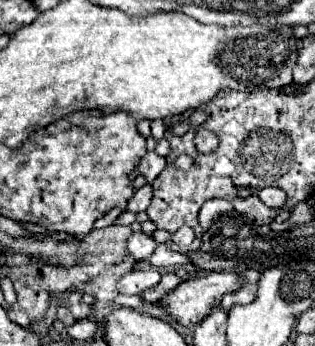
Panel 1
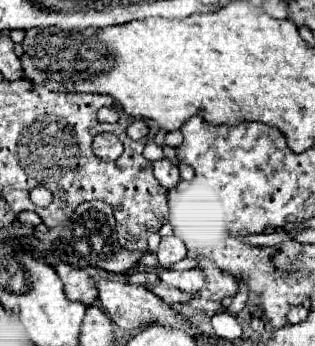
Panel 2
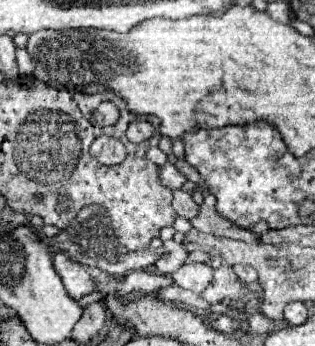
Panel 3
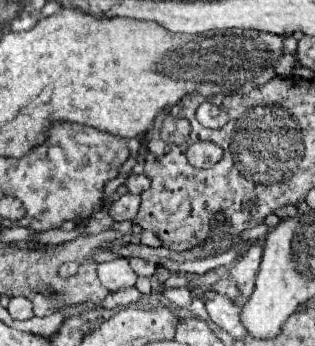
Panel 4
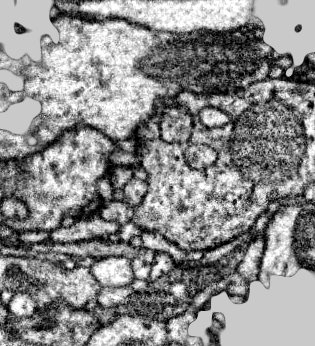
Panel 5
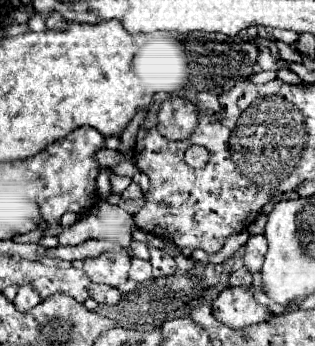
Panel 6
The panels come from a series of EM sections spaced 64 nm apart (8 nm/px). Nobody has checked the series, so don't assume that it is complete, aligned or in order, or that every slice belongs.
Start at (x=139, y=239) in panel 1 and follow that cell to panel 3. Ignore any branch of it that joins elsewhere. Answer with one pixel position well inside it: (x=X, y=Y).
(x=175, y=257)

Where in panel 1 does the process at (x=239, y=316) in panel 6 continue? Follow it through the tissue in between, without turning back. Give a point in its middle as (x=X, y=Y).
(x=210, y=338)

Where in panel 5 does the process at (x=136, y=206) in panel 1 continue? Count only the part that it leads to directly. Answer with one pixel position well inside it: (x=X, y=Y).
(x=117, y=212)

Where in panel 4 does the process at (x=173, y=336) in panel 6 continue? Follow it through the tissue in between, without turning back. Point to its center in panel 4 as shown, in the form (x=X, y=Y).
(x=192, y=331)

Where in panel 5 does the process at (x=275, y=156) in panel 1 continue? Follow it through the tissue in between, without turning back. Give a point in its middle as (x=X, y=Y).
(x=279, y=139)

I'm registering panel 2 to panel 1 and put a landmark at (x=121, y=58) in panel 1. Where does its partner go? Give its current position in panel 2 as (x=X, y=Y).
(x=193, y=58)

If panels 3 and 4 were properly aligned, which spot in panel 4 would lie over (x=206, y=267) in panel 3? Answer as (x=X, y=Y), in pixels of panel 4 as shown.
(x=108, y=267)

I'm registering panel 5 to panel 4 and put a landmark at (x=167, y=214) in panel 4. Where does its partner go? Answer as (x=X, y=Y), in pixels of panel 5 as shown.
(x=167, y=214)

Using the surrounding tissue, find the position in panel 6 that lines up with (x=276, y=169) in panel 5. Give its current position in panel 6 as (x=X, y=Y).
(x=276, y=169)

